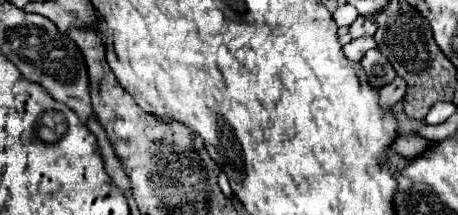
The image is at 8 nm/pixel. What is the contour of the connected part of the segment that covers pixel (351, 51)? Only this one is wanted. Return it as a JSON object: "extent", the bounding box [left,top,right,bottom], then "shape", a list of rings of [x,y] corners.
{"extent":[343,38,375,62],"shape":[[[357,38],[357,40],[351,40],[349,44],[345,44],[343,46],[343,50],[345,50],[345,56],[351,60],[351,62],[359,62],[361,58],[363,58],[363,54],[367,52],[367,50],[371,50],[371,48],[375,48],[375,40],[373,38]]]}

